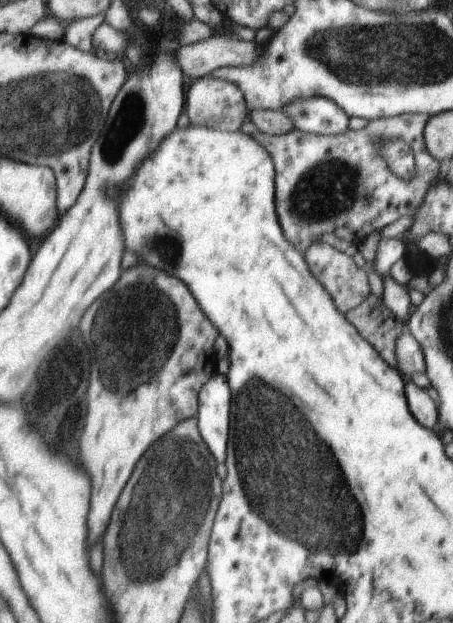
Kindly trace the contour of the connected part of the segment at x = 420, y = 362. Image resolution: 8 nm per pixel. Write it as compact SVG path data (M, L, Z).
M405 330L396 340L398 369L409 379L415 373L425 373L424 348Z

